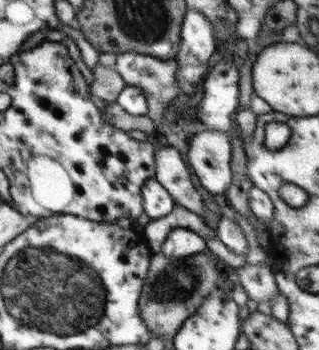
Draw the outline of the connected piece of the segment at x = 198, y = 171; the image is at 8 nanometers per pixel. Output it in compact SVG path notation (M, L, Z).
M199 129L190 139L187 161L204 189L223 198L233 181L232 143L229 135Z

